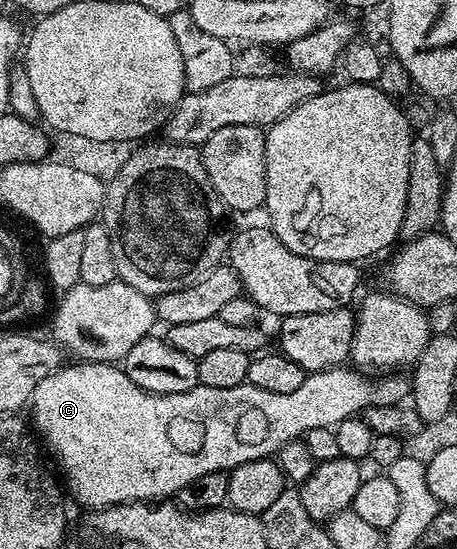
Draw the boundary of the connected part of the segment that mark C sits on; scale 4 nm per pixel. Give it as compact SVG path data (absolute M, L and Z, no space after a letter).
M79 361L74 365L78 366L66 364L63 365L61 370L44 376L44 380L40 380L40 384L36 384L28 406L29 409L34 409L32 426L36 431L37 437L43 443L46 441L50 445L50 450L54 453L54 458L58 461L59 468L62 469L60 478L68 491L69 497L71 494L82 506L94 506L93 509L95 511L104 510L108 506L121 506L123 502L169 499L171 496L177 495L178 491L184 489L188 484L200 480L200 476L229 472L240 464L248 464L252 460L260 460L261 458L277 455L278 449L284 444L299 441L312 428L333 428L339 426L345 418L361 415L362 411L369 406L397 406L405 403L411 397L410 384L405 377L402 379L398 378L402 376L367 376L363 371L351 368L346 364L334 366L330 370L321 370L315 374L307 373L304 384L300 384L300 388L296 388L296 392L284 392L283 394L264 392L264 388L256 388L249 384L230 388L210 388L199 384L196 388L192 388L188 392L180 392L179 394L150 394L144 388L132 384L132 380L128 380L125 369L119 368L117 365L109 362L83 361Z

